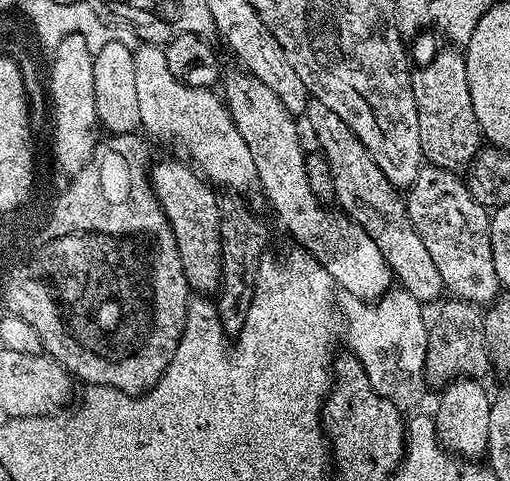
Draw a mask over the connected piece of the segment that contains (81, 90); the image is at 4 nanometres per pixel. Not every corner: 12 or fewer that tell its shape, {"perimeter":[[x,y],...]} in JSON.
{"perimeter":[[82,34],[53,48],[51,110],[59,134],[35,146],[62,186],[99,141],[95,54]]}

